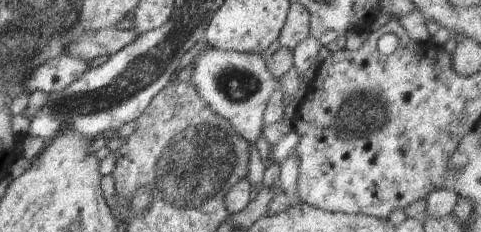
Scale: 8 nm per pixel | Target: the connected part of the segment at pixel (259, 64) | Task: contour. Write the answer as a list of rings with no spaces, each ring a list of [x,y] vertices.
[[[209,48],[206,51],[199,52],[193,58],[193,67],[191,77],[188,83],[191,84],[199,97],[213,111],[222,118],[228,119],[231,127],[249,143],[256,143],[259,135],[262,133],[262,119],[264,109],[266,108],[269,98],[273,93],[280,90],[280,78],[275,77],[267,67],[266,57],[262,54],[254,54],[249,52],[236,52],[233,50],[223,51],[217,48]]]

